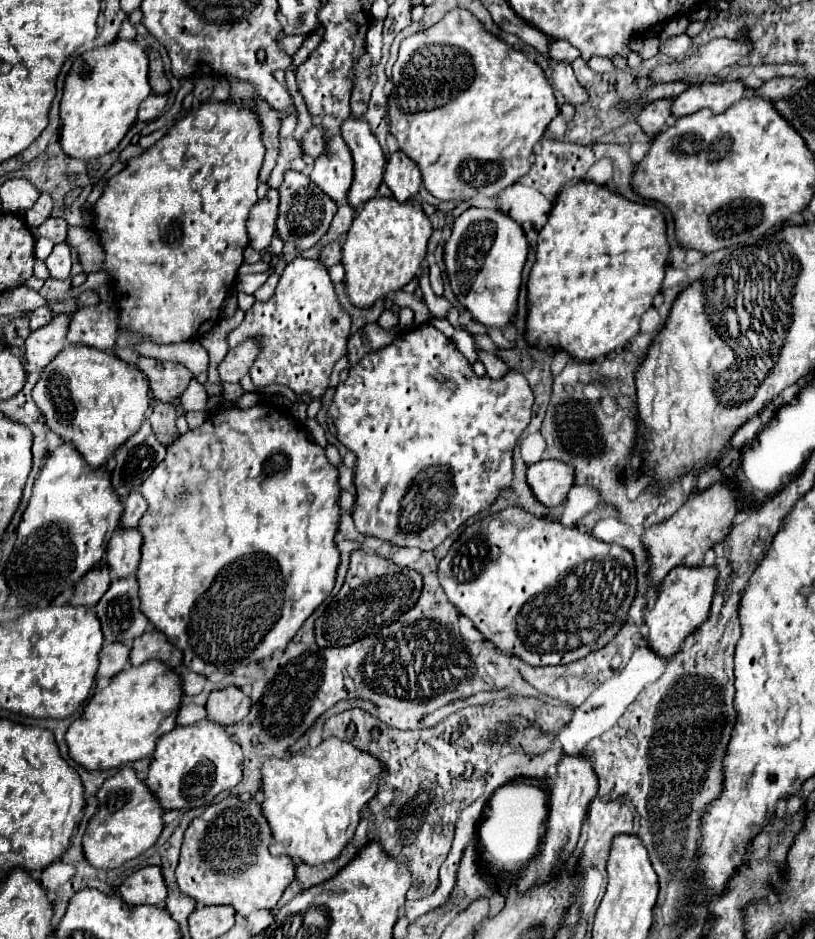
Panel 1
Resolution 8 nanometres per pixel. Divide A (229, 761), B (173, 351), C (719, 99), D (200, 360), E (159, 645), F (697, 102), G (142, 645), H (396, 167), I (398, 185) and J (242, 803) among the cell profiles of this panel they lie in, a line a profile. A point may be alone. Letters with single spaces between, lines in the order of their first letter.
A
B D
C F
E G
H I
J

